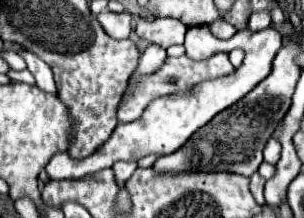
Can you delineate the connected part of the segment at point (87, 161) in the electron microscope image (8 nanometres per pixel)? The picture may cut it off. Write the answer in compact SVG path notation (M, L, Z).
M195 26L195 28L187 30L185 50L187 50L187 56L191 56L193 60L203 60L203 58L209 58L217 52L231 52L235 48L245 50L245 60L235 70L233 76L223 76L223 78L217 78L217 80L203 82L203 84L195 86L191 92L171 94L171 96L163 96L163 98L153 100L145 108L141 118L137 118L129 124L117 124L117 128L113 130L109 140L95 154L91 154L83 160L73 160L67 152L57 152L49 160L49 164L45 166L49 178L51 180L79 180L79 178L85 178L85 176L93 176L95 172L101 172L105 168L111 168L119 160L137 162L139 158L149 156L149 154L161 156L161 154L171 154L177 148L181 148L181 144L187 142L189 136L195 130L199 130L203 124L207 124L221 110L225 110L231 104L235 104L237 100L241 100L265 76L269 76L271 60L275 58L275 52L281 48L281 34L275 28L263 28L263 30L257 30L257 32L239 30L235 36L228 40L215 38L211 34L209 26Z

